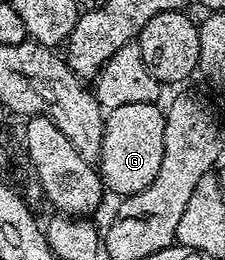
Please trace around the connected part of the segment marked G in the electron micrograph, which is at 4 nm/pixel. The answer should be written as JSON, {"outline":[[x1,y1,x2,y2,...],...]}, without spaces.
{"outline":[[158,102,117,105,106,112,97,170,103,186,116,197,139,194,157,175,164,152,165,111]]}

